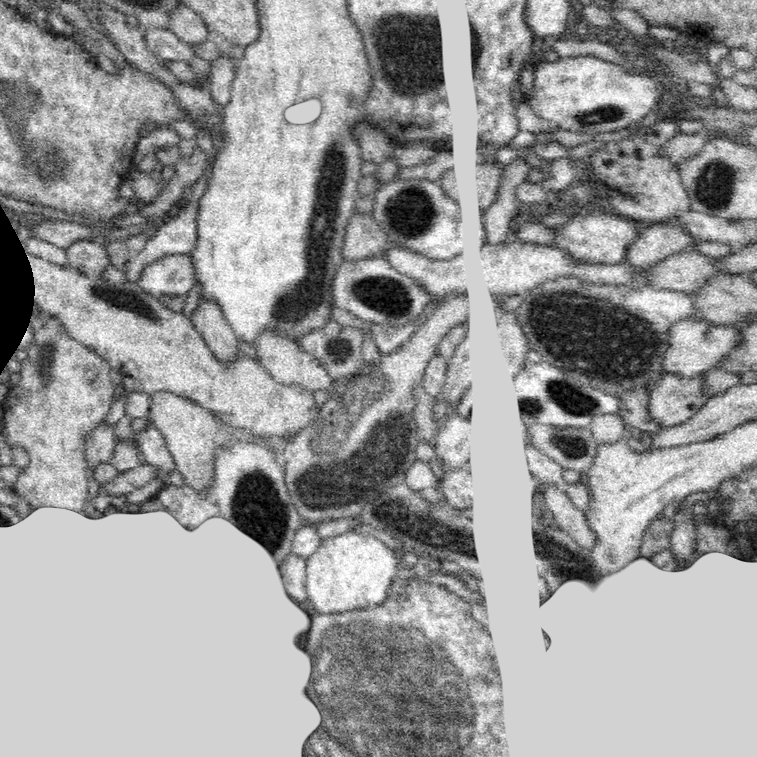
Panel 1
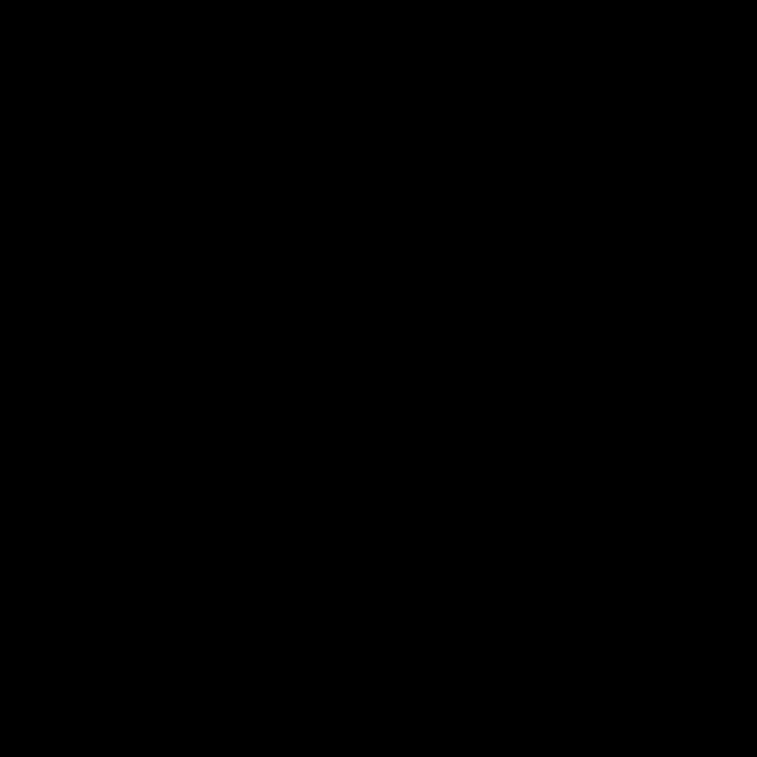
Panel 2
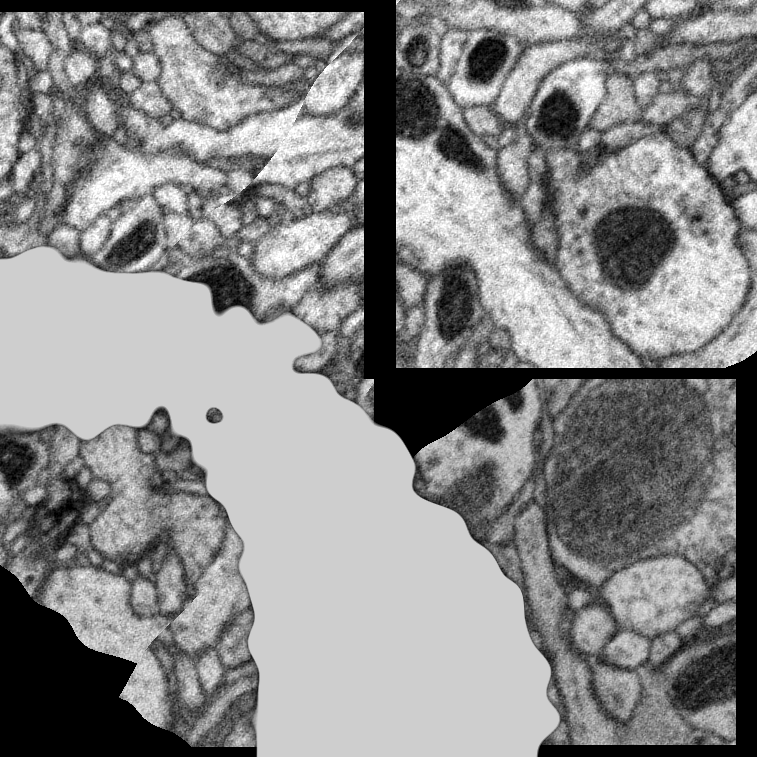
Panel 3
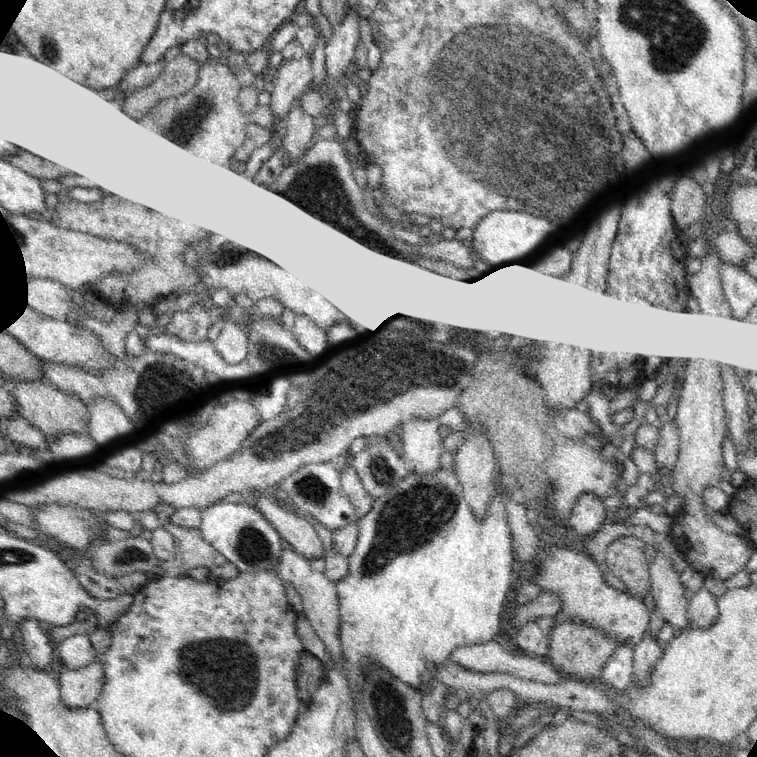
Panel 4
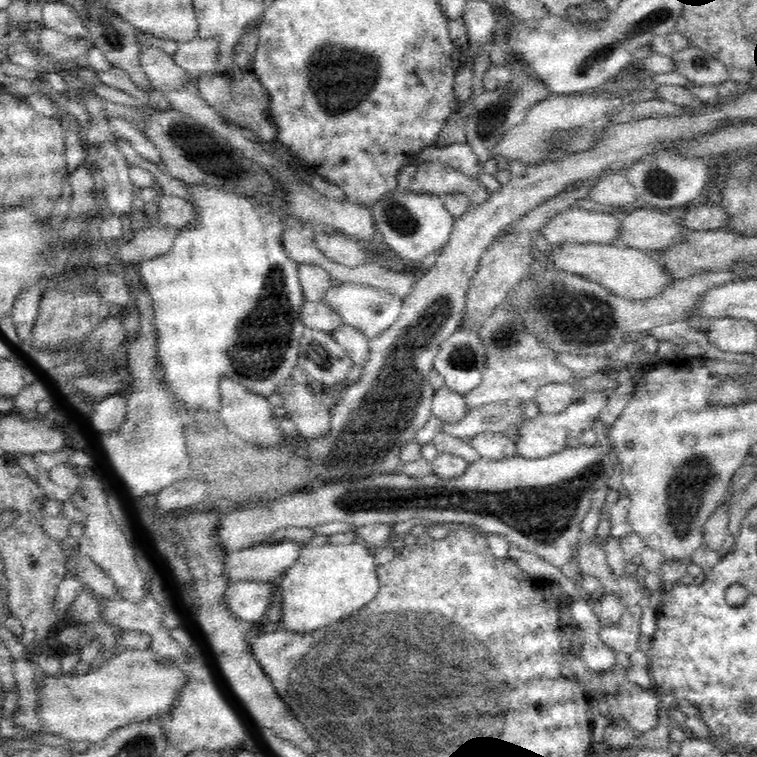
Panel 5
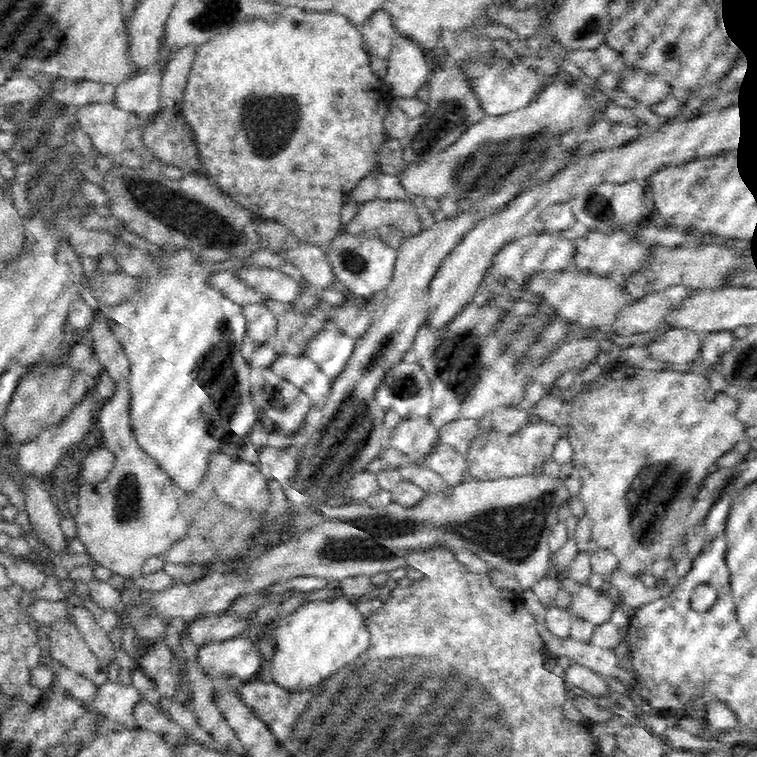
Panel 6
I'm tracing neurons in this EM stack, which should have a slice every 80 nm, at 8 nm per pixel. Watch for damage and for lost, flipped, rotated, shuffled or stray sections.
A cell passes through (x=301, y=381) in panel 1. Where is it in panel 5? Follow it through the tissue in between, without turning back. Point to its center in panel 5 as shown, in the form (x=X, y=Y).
(x=312, y=419)

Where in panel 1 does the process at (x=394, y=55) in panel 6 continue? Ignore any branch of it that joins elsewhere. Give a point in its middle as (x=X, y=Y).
(x=548, y=10)

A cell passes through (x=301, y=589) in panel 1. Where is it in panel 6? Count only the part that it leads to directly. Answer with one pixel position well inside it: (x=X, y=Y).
(x=238, y=657)

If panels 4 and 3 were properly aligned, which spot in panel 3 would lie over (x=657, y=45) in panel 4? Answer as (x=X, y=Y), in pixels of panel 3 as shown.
(x=487, y=417)

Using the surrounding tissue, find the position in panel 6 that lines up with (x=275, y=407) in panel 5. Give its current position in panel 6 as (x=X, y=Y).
(x=251, y=462)

